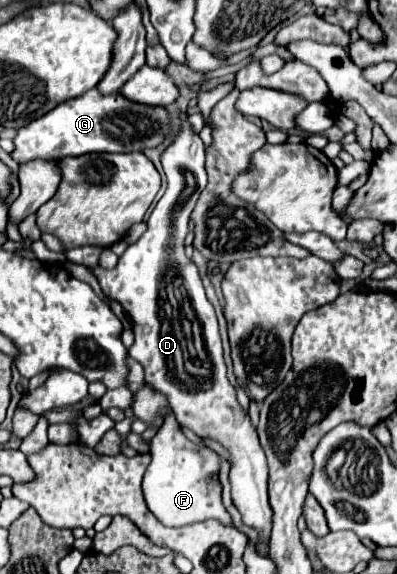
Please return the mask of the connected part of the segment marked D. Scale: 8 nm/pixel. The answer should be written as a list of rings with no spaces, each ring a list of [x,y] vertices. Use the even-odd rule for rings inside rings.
[[[186,112],[180,114],[180,122],[182,124],[176,130],[172,144],[160,156],[166,178],[168,178],[168,188],[166,188],[164,196],[160,198],[160,202],[156,204],[156,208],[152,210],[152,214],[148,218],[148,230],[142,234],[142,238],[138,242],[134,242],[132,246],[126,248],[126,252],[120,256],[114,270],[104,270],[104,268],[96,266],[94,274],[96,274],[96,278],[102,286],[102,292],[106,296],[110,296],[112,300],[120,302],[122,308],[130,314],[136,340],[130,346],[128,354],[130,354],[132,360],[142,364],[146,378],[148,378],[148,384],[152,384],[156,390],[166,394],[166,398],[168,398],[168,402],[170,402],[170,406],[172,406],[172,410],[178,418],[178,424],[184,426],[184,428],[190,428],[192,432],[196,432],[202,438],[210,438],[210,440],[220,442],[230,452],[230,476],[228,476],[228,480],[230,480],[230,490],[232,490],[232,502],[238,508],[242,522],[258,532],[258,542],[256,542],[258,554],[270,558],[268,538],[270,538],[270,530],[272,530],[272,508],[270,508],[268,490],[266,490],[266,480],[268,480],[266,454],[260,446],[258,432],[256,432],[254,424],[250,422],[250,416],[238,404],[236,390],[226,376],[226,364],[224,364],[224,358],[222,358],[222,340],[220,340],[220,332],[218,332],[218,320],[216,320],[212,304],[208,302],[208,298],[204,294],[204,286],[202,286],[198,268],[184,254],[184,238],[186,238],[186,232],[188,232],[190,212],[192,212],[202,188],[206,186],[206,172],[204,172],[204,150],[206,148],[204,148],[204,142],[200,140],[200,136],[194,132],[192,124],[188,122]],[[188,186],[192,188],[192,194],[182,200],[182,192]]]

